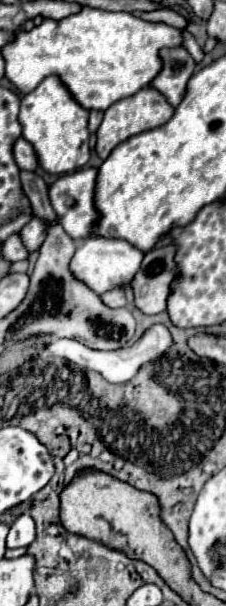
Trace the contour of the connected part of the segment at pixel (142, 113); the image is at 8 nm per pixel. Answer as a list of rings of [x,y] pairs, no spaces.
[[[153,87],[143,89],[141,93],[137,93],[137,95],[133,95],[133,97],[127,97],[125,101],[117,101],[117,105],[111,105],[111,107],[105,111],[103,123],[101,123],[99,131],[97,131],[97,147],[95,147],[97,155],[99,155],[101,159],[107,159],[107,157],[111,155],[111,151],[113,151],[119,143],[123,143],[123,141],[127,141],[129,137],[139,135],[139,133],[143,133],[143,131],[149,131],[149,129],[155,129],[155,127],[165,125],[165,123],[173,117],[173,113],[175,113],[175,109],[171,107],[171,103],[169,103],[161,93],[157,93],[157,89],[153,89]]]

